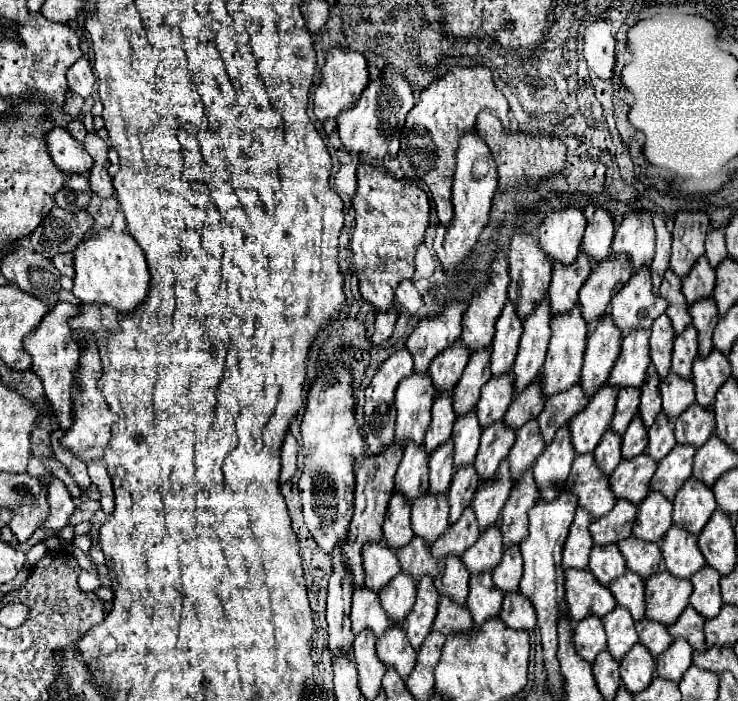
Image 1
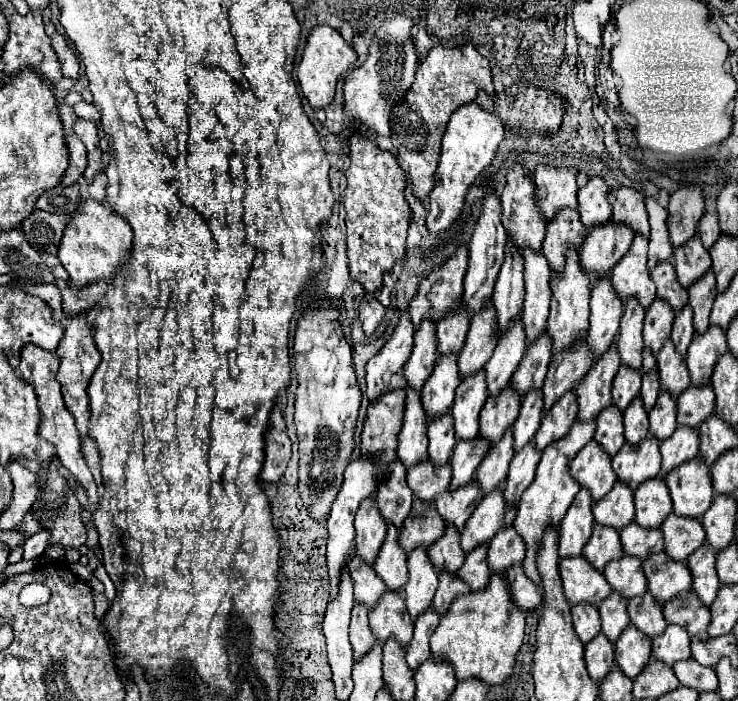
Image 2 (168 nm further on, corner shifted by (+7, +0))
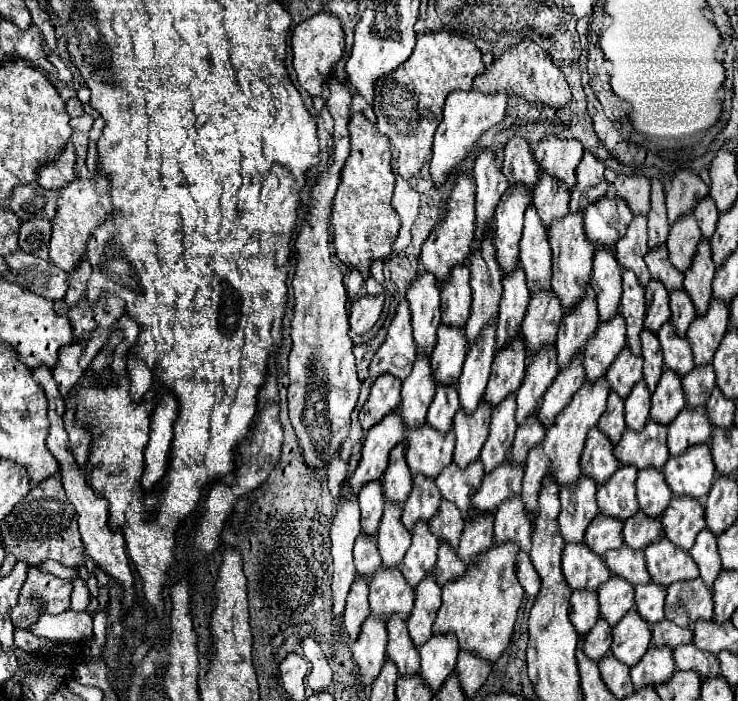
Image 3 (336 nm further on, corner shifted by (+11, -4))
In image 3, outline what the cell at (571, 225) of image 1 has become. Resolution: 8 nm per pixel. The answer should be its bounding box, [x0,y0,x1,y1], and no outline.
[535,135,583,189]

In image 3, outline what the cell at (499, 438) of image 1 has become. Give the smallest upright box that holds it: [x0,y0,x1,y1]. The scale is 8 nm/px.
[485,335,525,407]

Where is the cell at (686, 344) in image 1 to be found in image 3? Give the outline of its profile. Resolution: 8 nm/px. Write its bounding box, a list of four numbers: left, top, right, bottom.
[671,289,695,335]

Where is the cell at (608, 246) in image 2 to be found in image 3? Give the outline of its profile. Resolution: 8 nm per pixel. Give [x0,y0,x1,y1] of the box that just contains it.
[585,195,633,247]

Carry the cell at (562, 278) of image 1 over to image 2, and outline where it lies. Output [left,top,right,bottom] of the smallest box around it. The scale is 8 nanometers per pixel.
[541,211,587,275]

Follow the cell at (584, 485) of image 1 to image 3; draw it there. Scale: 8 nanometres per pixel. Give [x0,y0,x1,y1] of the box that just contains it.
[581,427,619,485]

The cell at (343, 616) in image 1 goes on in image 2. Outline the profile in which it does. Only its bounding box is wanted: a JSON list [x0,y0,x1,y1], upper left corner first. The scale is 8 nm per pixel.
[327,459,375,599]

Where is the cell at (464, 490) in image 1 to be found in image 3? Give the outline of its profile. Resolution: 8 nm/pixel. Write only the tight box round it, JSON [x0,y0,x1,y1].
[453,399,493,467]

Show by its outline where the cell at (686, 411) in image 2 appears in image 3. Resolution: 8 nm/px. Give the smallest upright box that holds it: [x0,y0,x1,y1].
[683,363,715,407]

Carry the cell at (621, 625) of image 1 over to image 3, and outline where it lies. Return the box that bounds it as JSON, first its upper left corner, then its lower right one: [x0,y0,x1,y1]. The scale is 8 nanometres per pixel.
[597,575,635,625]

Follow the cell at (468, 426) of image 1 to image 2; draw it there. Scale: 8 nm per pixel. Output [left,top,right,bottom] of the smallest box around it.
[451,371,487,441]

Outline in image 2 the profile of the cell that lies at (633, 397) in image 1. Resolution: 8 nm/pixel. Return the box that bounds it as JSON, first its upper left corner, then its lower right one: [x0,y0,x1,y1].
[613,367,641,411]

